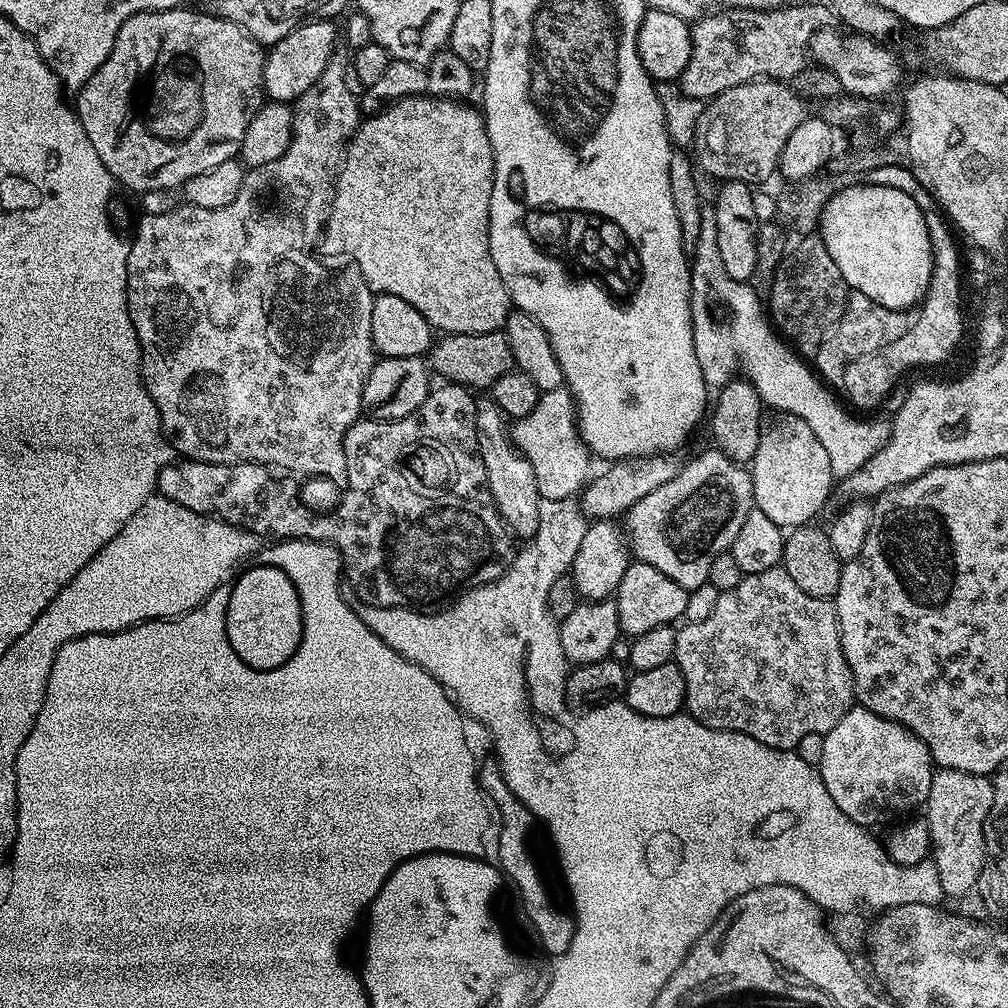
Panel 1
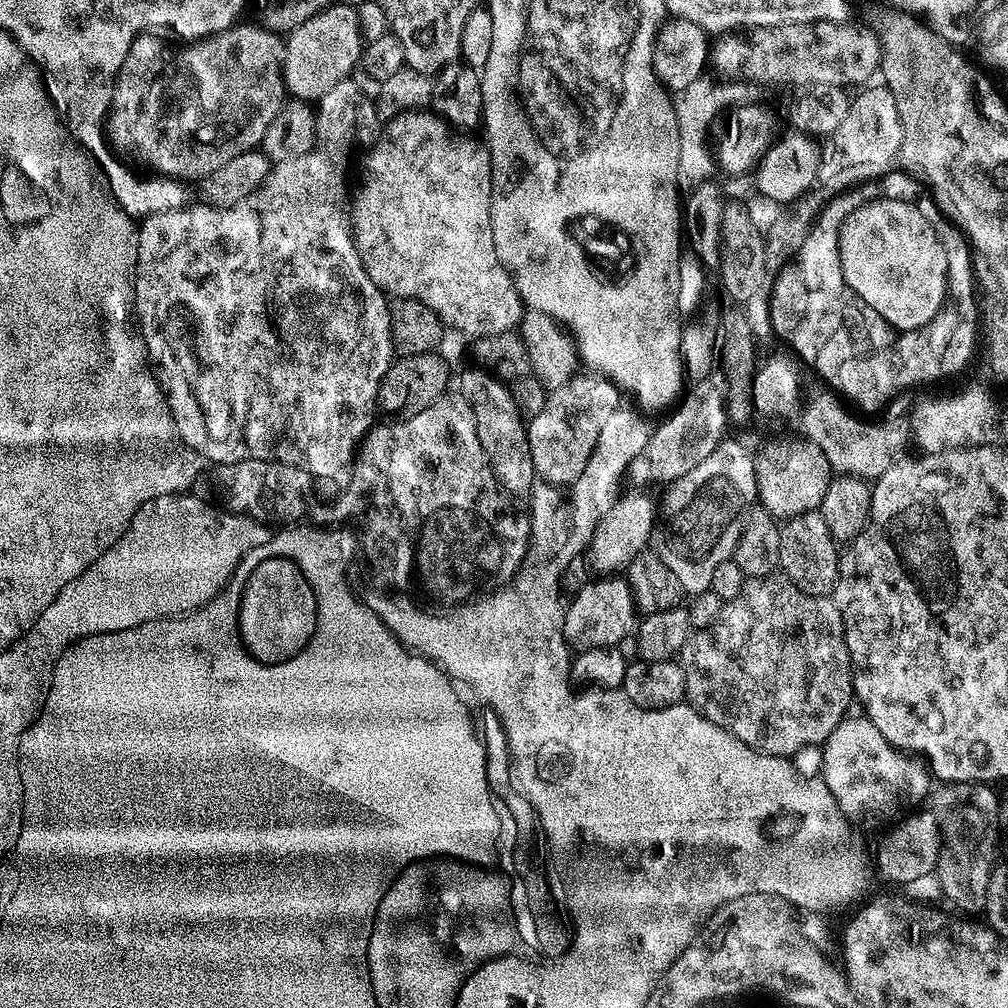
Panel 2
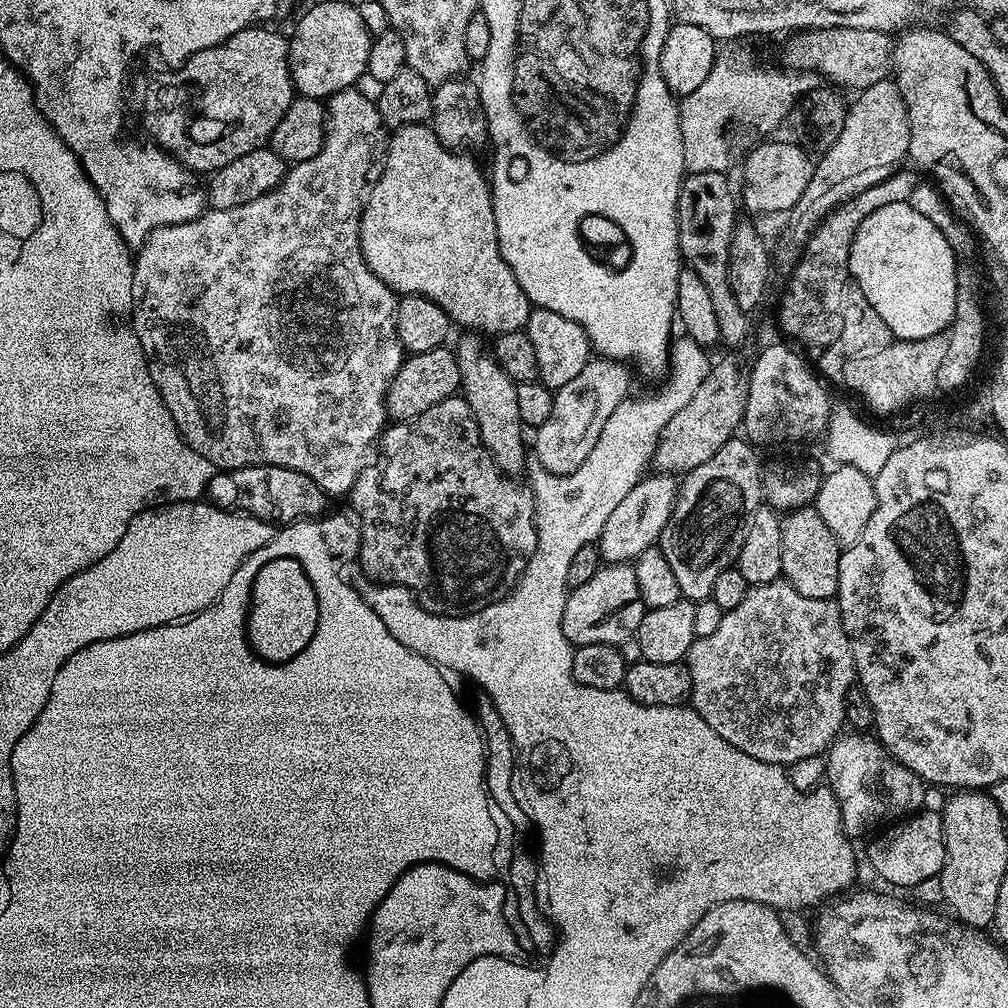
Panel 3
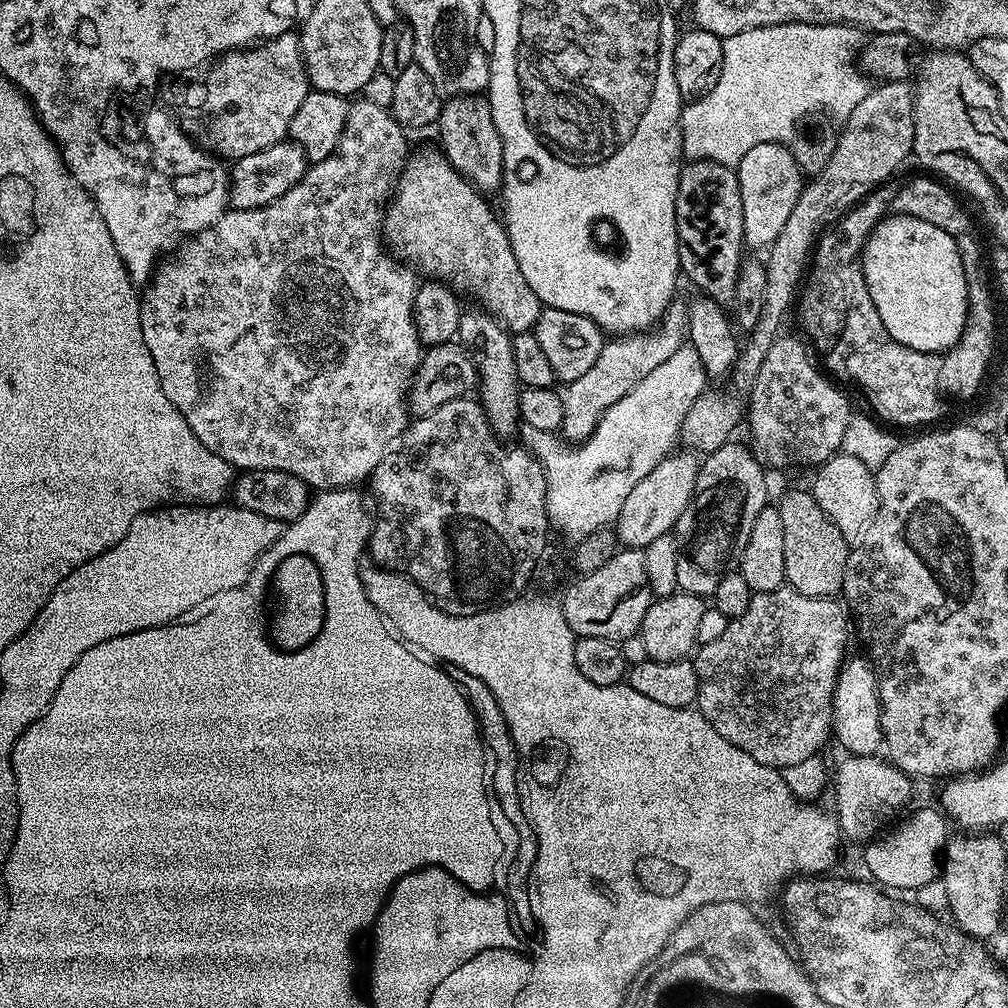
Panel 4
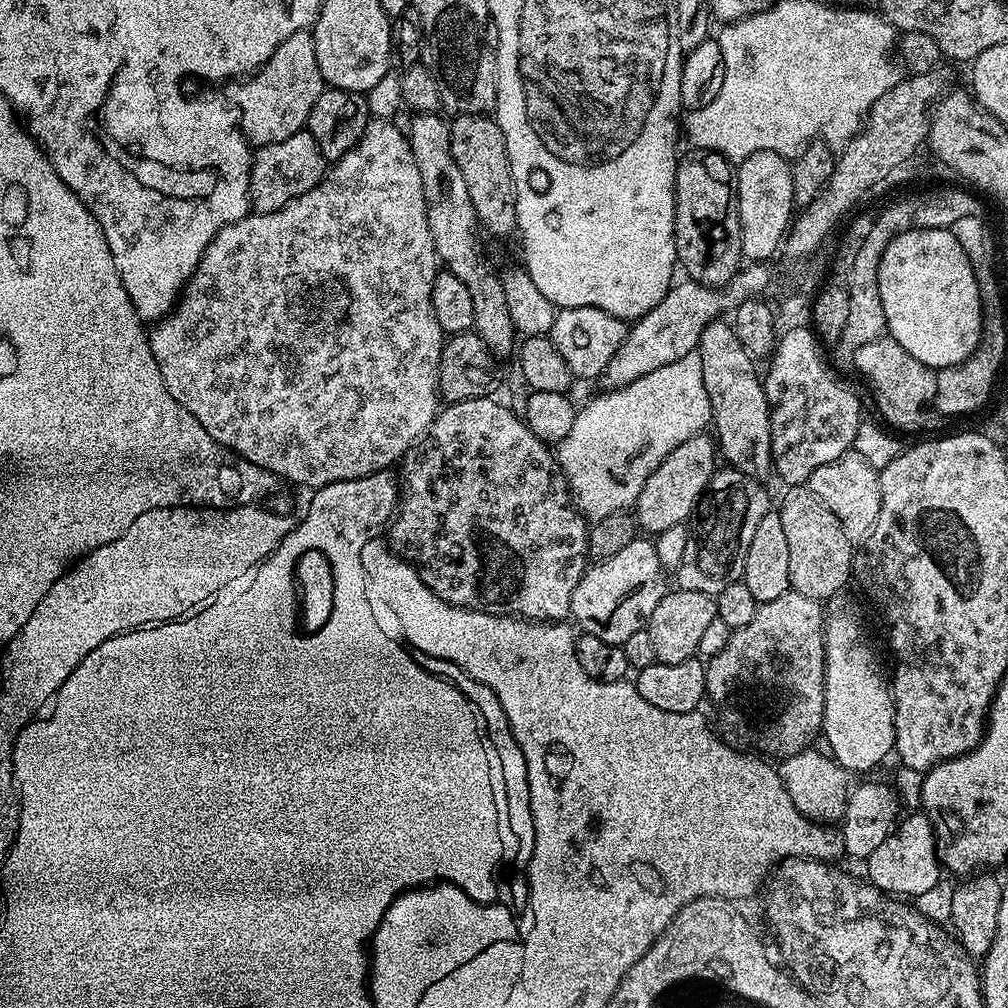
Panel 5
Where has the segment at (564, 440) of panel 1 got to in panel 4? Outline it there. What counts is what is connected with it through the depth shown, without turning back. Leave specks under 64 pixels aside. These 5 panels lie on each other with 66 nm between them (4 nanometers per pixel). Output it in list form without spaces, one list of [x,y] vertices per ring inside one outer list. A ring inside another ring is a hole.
[[[680,298],[673,299],[667,310],[664,311],[664,317],[651,330],[637,332],[635,334],[624,334],[619,338],[612,338],[605,343],[602,354],[598,356],[598,362],[582,374],[574,382],[570,382],[563,389],[564,397],[564,423],[562,433],[564,432],[565,441],[583,442],[588,439],[588,435],[596,428],[596,423],[604,417],[606,410],[618,402],[650,370],[662,366],[666,358],[670,358],[675,352],[681,351],[686,344],[686,304],[680,301]]]

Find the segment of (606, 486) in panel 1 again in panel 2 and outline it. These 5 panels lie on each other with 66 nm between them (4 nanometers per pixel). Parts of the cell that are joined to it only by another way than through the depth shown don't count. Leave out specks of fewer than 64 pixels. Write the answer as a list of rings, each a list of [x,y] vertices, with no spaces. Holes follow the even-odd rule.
[[[700,382],[695,385],[696,393],[684,406],[684,413],[668,420],[657,432],[648,437],[646,446],[630,462],[626,471],[626,480],[637,484],[636,488],[648,490],[651,484],[667,486],[674,483],[682,474],[690,474],[694,466],[699,466],[705,458],[710,458],[714,450],[725,439],[729,431],[726,392],[723,387],[715,388],[712,382]]]

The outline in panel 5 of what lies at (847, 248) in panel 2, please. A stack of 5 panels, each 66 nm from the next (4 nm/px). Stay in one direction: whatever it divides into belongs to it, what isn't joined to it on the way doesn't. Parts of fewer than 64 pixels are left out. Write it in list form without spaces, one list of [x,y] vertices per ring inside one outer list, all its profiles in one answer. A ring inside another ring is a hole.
[[[911,228],[905,232],[899,232],[892,241],[886,246],[886,250],[881,252],[880,259],[875,265],[876,273],[876,289],[882,298],[882,308],[880,312],[886,320],[888,327],[888,335],[891,343],[902,346],[902,350],[906,350],[906,354],[914,354],[914,358],[918,358],[918,362],[922,362],[928,368],[939,370],[942,368],[951,368],[952,365],[963,363],[964,360],[970,358],[980,344],[983,335],[983,314],[984,307],[980,301],[978,282],[975,281],[975,270],[972,268],[972,259],[968,256],[966,250],[962,248],[960,242],[955,235],[947,228]]]

